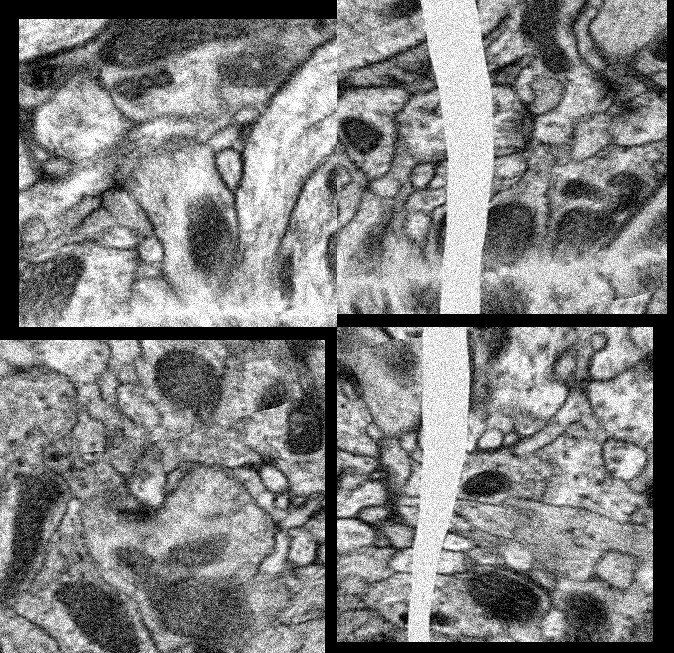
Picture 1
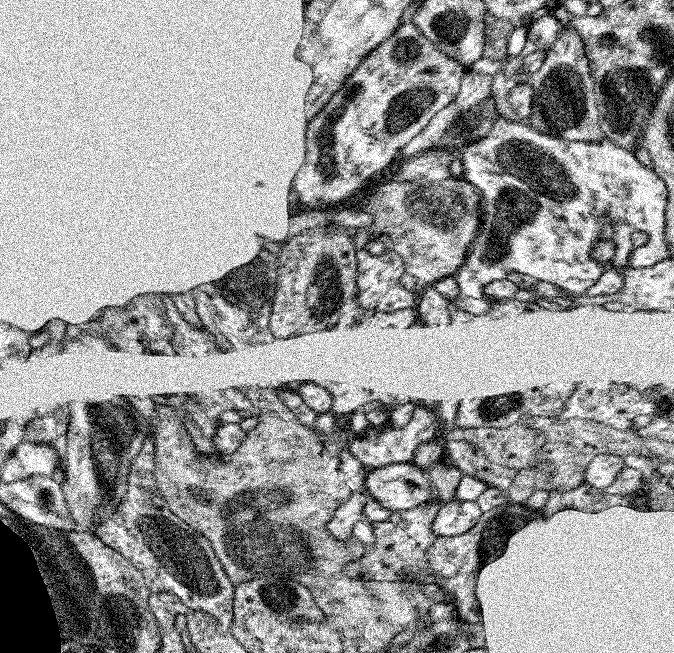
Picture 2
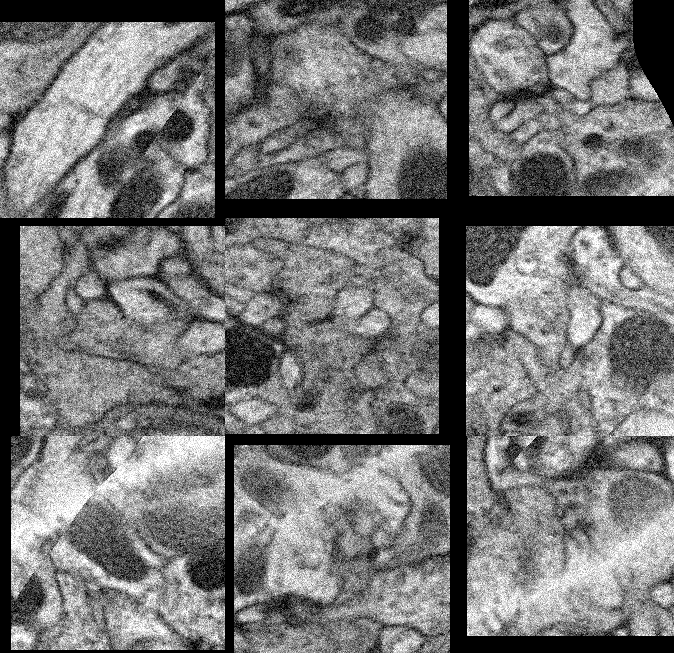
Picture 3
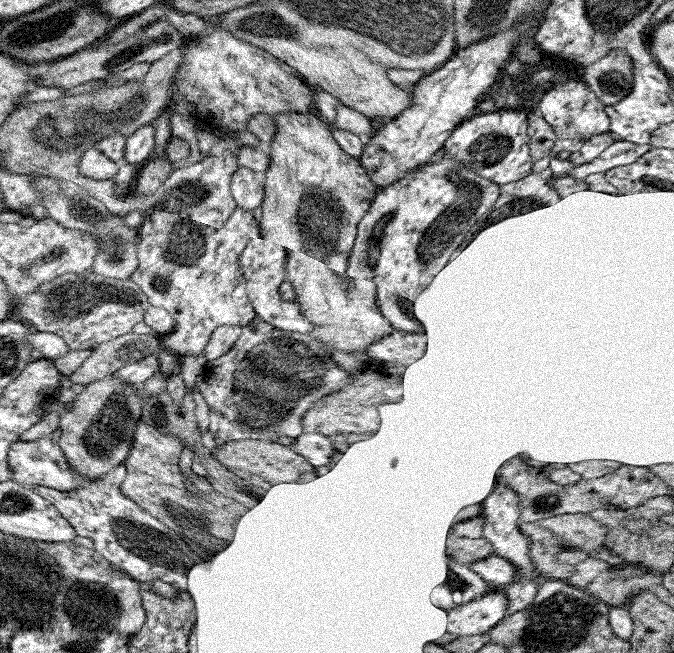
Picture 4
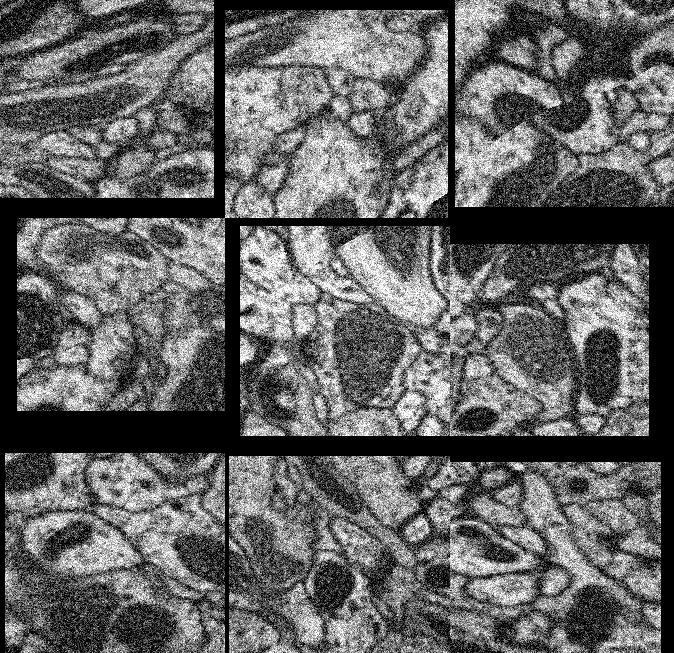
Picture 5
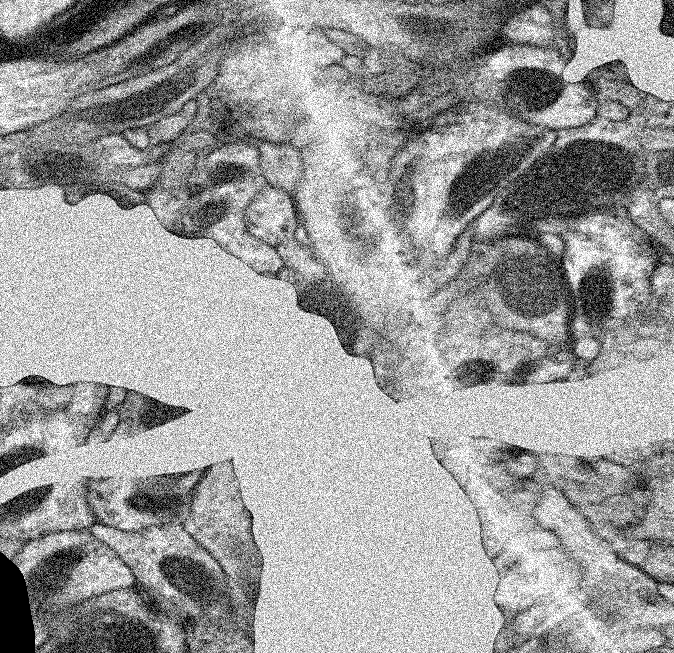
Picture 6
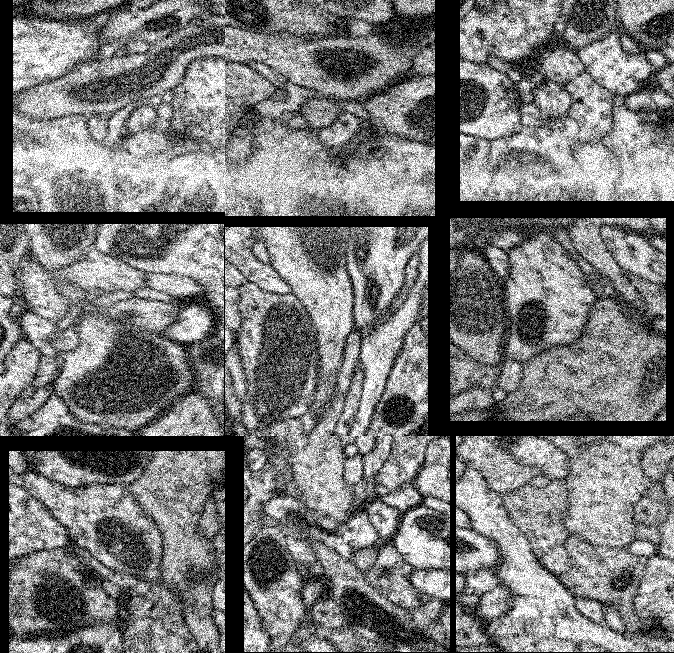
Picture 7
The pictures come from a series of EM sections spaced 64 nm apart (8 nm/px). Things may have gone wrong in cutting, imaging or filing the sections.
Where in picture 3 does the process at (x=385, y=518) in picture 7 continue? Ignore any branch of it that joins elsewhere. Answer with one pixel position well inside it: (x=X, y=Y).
(x=114, y=263)

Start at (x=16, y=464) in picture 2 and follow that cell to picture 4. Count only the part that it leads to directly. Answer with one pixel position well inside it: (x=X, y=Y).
(x=42, y=462)

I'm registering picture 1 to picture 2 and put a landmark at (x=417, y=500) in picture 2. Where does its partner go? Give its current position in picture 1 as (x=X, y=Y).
(x=366, y=546)

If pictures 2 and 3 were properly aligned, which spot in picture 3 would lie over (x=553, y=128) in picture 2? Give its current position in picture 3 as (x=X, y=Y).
(x=293, y=455)

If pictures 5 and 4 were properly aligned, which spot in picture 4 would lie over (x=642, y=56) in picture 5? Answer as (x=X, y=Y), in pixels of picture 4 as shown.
(x=596, y=69)

